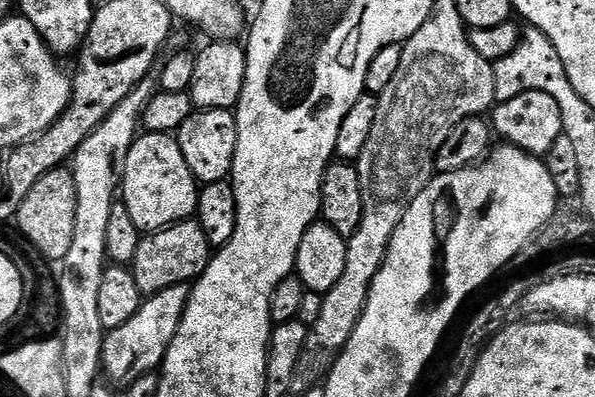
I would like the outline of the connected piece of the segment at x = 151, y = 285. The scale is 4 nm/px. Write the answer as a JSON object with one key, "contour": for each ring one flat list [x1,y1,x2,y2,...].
{"contour":[[188,219,178,221,175,225,166,225,164,229,158,229,156,233,140,236,137,255,132,259,129,268,133,279,137,279,137,291,141,291,144,298,148,298,165,291,169,287,177,287,178,285,198,281,199,276,205,271,205,267,209,267,212,256,211,244,209,239,205,239,205,231,201,231,198,220]]}

